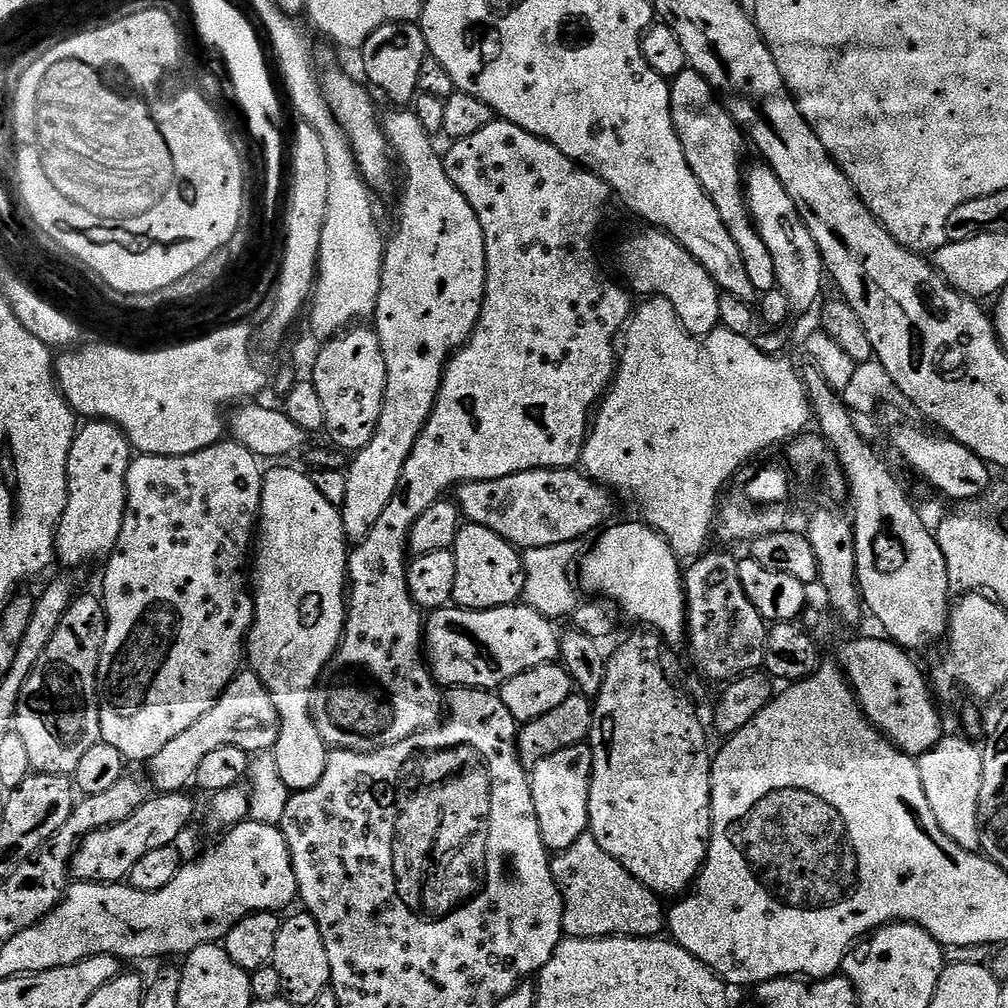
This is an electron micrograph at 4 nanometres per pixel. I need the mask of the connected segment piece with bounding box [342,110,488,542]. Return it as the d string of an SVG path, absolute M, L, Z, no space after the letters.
M392 111L396 112L390 113L388 117L386 115L383 117L382 127L389 145L394 149L394 156L399 167L400 164L404 167L405 180L404 193L400 196L400 213L396 216L396 233L393 236L389 235L386 240L382 290L378 290L378 306L374 317L374 331L378 342L382 346L382 358L386 358L386 394L382 402L382 418L378 422L378 430L374 430L374 438L370 438L368 445L361 452L355 453L351 457L352 465L347 465L346 468L348 473L346 478L346 502L342 509L342 515L344 518L344 532L348 535L349 541L352 542L366 539L370 534L370 530L374 530L374 522L378 522L382 510L386 510L390 498L394 498L394 494L398 490L398 478L402 478L402 470L406 466L406 458L410 458L410 454L414 450L414 442L418 442L418 438L436 405L436 399L442 386L444 370L447 368L449 360L463 348L465 342L472 336L473 330L476 329L476 323L480 321L482 306L484 305L484 291L486 290L486 274L488 273L486 270L486 242L482 234L482 222L478 222L478 214L474 214L474 210L470 206L470 202L466 202L462 190L458 190L458 186L454 186L454 182L450 182L450 174L446 174L441 153L439 151L436 153L436 148L432 145L432 142L434 142L433 137L428 134L425 126L417 118L415 111Z

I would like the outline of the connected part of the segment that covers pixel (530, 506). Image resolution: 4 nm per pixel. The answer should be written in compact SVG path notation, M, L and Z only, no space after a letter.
M576 468L526 470L518 474L510 474L506 478L466 482L459 485L454 492L454 503L467 523L486 526L486 530L494 530L494 534L506 538L521 550L549 548L559 544L580 542L583 536L591 537L613 519L611 516L616 508L615 498L617 499L613 489L597 484L591 476Z

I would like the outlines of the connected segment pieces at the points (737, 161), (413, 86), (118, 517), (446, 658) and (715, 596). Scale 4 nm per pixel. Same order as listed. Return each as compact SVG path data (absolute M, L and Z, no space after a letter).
M691 66L676 75L670 87L674 126L682 142L686 162L690 162L690 170L694 170L698 182L702 182L702 190L706 190L706 194L711 196L718 206L726 230L742 252L746 274L749 275L757 293L773 291L776 286L774 264L769 248L762 242L759 229L753 223L746 203L746 137L742 129L736 125L736 119L728 113L720 97L706 82L706 78L702 78L702 74L698 74Z
M409 22L407 24L383 24L382 26L378 26L378 30L374 30L374 34L370 34L370 38L366 38L362 55L364 55L364 72L368 75L369 80L367 80L367 83L377 93L380 91L386 99L393 100L396 103L393 105L396 106L408 106L415 101L420 92L419 75L421 73L422 62L429 57L426 38L422 34L419 23Z
M94 420L85 425L85 428L83 425L77 431L74 442L70 446L68 501L60 525L56 527L56 560L64 563L68 568L80 568L83 564L98 563L99 565L111 556L118 542L118 534L122 534L122 522L128 501L126 478L134 459L134 449L117 424L109 424L107 420Z
M523 602L481 612L449 606L427 617L422 648L437 685L496 690L514 674L559 661L560 636L556 628L553 621Z
M705 551L704 555L696 557L683 573L684 597L688 603L686 648L692 651L692 660L706 679L727 682L763 669L769 625L762 614L758 614L754 602L746 598L746 590L742 590L742 578L738 578L740 560L728 552L712 551Z

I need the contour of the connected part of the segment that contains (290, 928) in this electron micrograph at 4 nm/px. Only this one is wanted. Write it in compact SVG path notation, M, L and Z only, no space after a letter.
M297 910L289 920L281 923L271 967L278 970L282 977L282 993L293 1005L311 1006L318 994L329 991L332 982L330 957L326 954L326 942L322 942L322 930L318 930L318 922L310 913Z

